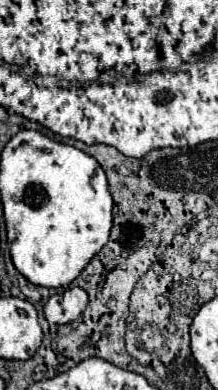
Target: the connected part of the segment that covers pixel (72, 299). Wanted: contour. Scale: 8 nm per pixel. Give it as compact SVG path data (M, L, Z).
M69 287L63 293L55 293L43 307L43 313L49 323L71 323L87 307L87 293L81 287Z

